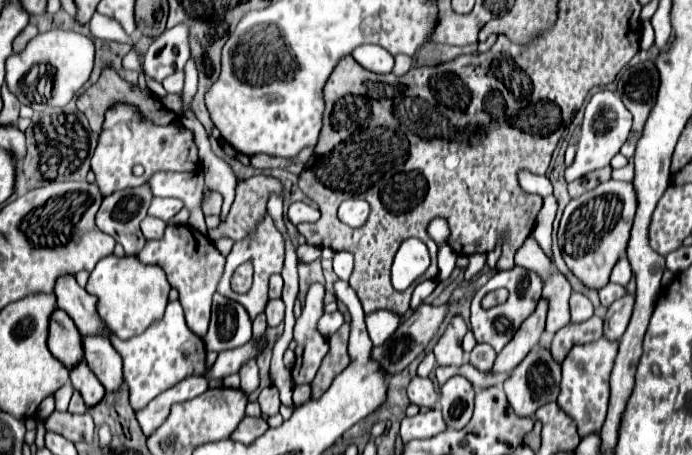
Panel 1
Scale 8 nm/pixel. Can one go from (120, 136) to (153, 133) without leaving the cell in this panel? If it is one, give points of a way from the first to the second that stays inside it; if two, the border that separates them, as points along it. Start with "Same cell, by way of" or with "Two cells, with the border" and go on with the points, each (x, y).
Same cell, by way of (140, 142)

